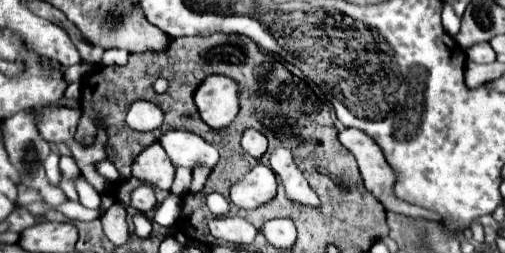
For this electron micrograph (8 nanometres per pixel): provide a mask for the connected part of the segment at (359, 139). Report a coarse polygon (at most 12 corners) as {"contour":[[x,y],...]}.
{"contour":[[360,129],[340,131],[366,189],[388,211],[440,221],[440,215],[394,195],[396,173]]}

